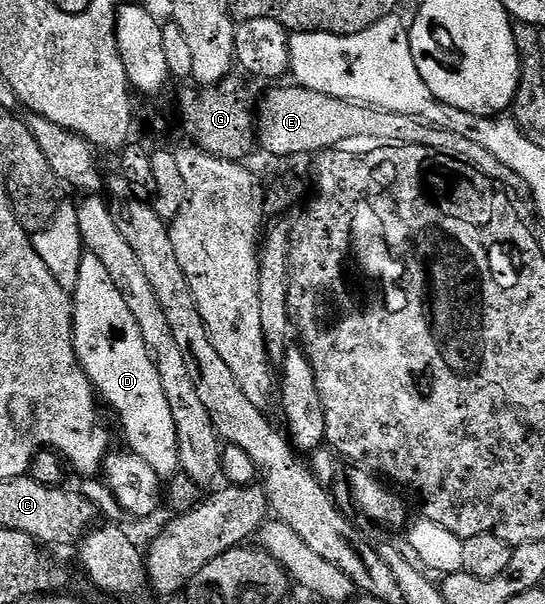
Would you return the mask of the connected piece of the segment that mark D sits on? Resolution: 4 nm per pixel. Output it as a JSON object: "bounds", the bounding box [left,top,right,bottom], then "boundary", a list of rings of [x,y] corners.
{"bounds":[73,252,180,479],"boundary":[[[93,252],[81,258],[73,280],[74,350],[78,361],[105,408],[118,413],[129,450],[148,462],[159,477],[169,479],[180,469],[175,419],[164,395],[159,369],[154,366],[144,335],[140,335],[140,323],[128,311],[128,303],[124,303],[124,295],[112,283],[108,267]]]}

